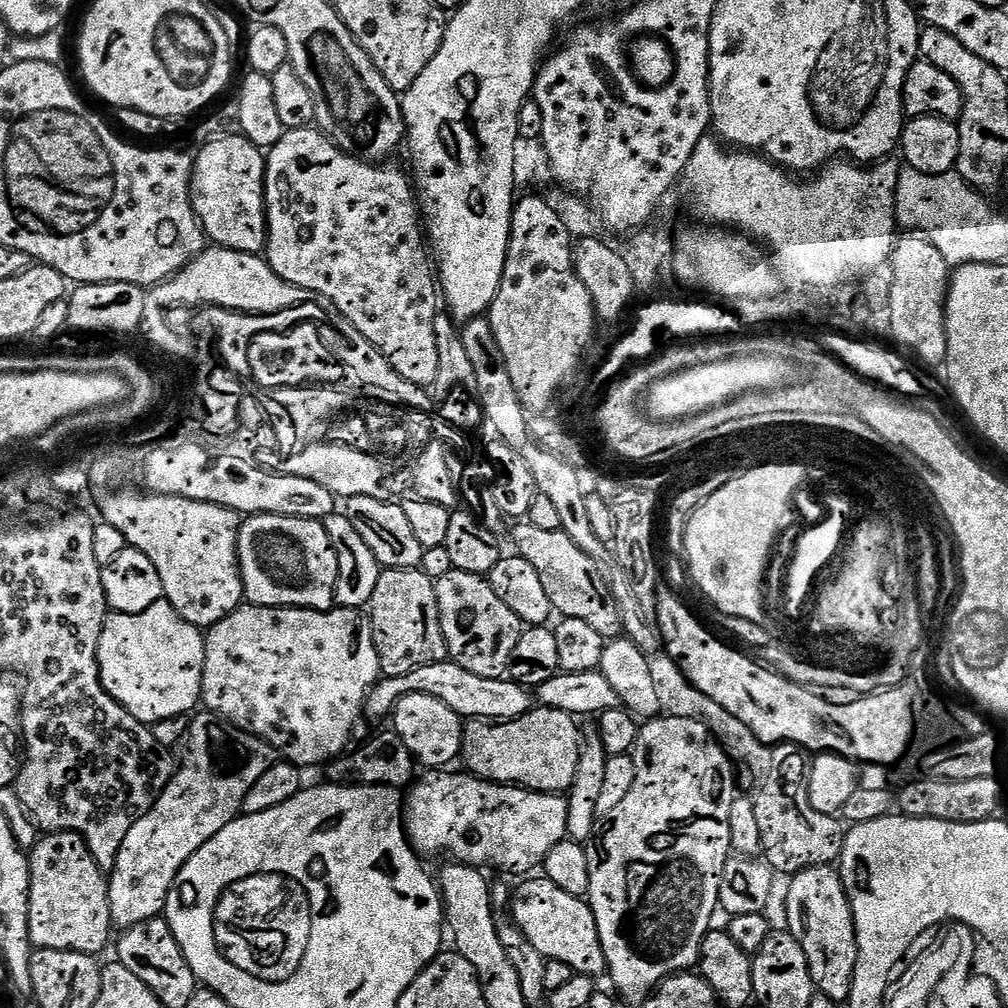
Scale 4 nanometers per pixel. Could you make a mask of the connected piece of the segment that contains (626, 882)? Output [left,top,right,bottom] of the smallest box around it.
[586,714,734,1006]

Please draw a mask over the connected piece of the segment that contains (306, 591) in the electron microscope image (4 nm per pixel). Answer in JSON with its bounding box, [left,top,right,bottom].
[236,514,338,612]

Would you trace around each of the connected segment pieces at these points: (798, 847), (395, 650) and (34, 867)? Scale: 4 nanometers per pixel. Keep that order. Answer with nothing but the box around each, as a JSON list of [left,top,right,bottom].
[[754,744,845,874],[370,568,449,676],[28,832,114,956]]

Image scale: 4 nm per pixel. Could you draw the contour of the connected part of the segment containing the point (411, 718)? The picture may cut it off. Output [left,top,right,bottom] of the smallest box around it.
[391,694,464,770]

